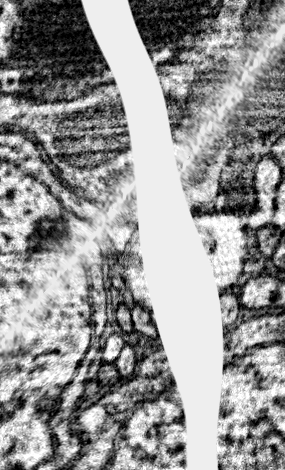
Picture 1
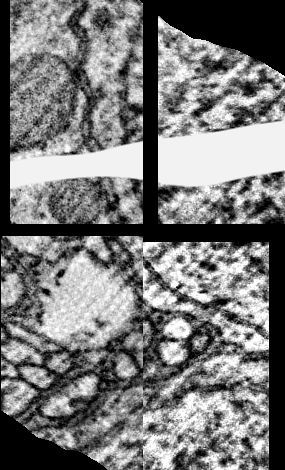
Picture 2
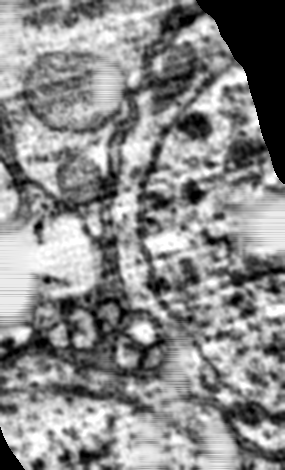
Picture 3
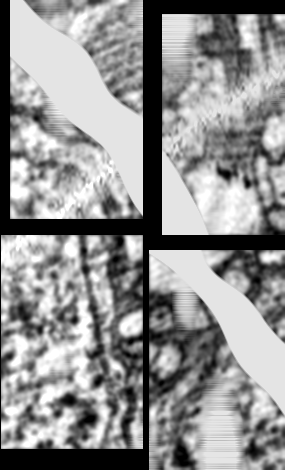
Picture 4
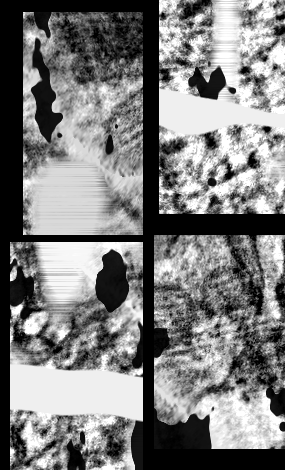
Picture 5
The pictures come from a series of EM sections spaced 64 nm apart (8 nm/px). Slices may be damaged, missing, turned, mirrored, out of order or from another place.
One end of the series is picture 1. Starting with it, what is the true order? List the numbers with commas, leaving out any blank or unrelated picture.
1, 5, 4, 2, 3

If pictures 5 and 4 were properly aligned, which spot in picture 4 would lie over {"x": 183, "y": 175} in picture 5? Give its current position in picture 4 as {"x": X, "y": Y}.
{"x": 5, "y": 400}

